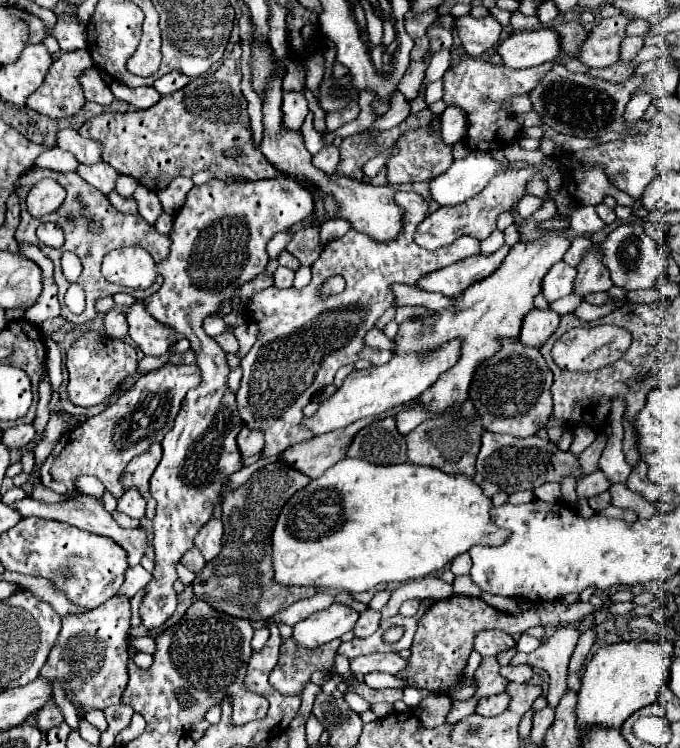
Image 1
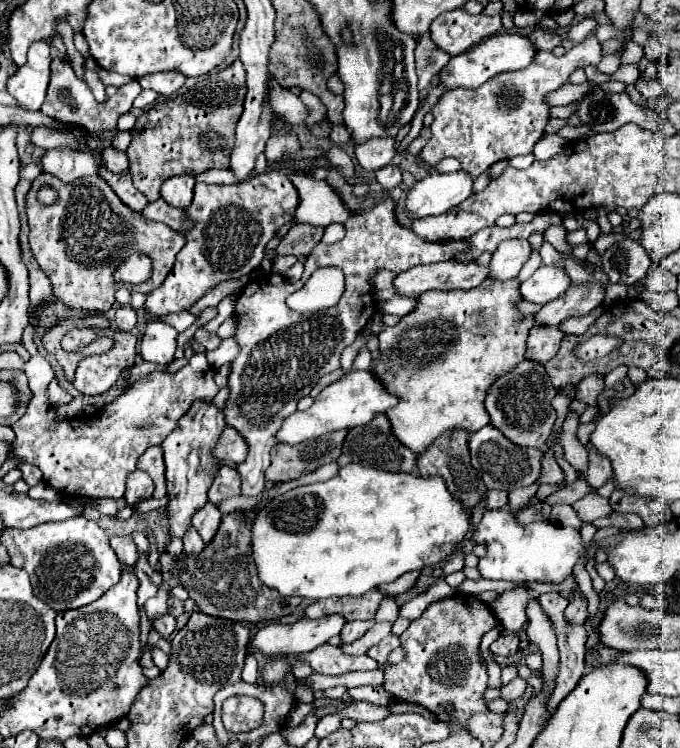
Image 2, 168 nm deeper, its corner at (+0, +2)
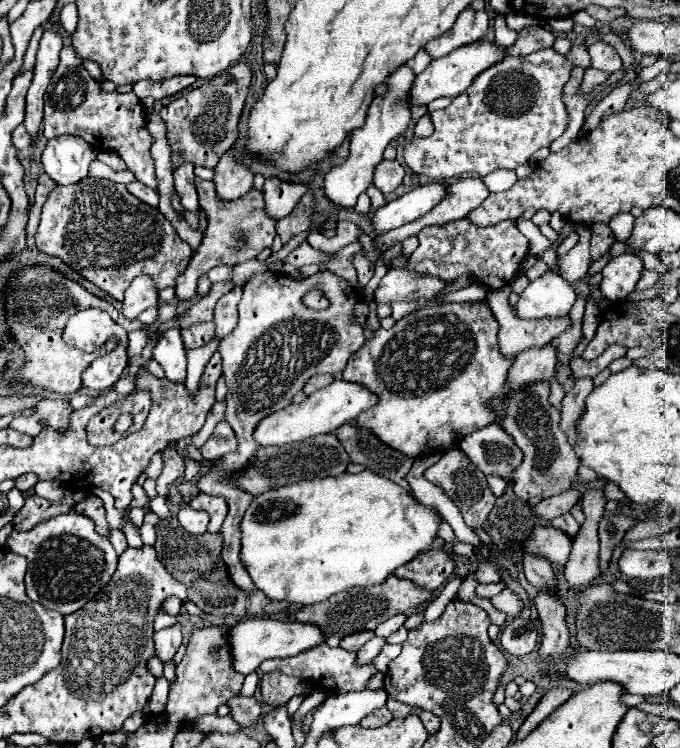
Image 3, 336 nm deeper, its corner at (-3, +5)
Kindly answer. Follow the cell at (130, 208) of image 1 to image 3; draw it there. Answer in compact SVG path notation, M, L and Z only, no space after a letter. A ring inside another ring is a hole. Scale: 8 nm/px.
M131 182L131 184L127 184L127 190L129 190L133 196L137 196L141 202L157 208L157 204L159 204L159 194L157 194L153 188L149 188L149 186L141 184L141 182Z

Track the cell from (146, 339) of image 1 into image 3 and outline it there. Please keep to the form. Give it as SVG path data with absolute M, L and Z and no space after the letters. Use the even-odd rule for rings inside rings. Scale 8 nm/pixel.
M177 328L165 330L157 336L155 348L153 348L153 360L157 360L163 370L165 378L171 382L183 382L187 372L187 358L185 358L185 348L183 348L183 338Z

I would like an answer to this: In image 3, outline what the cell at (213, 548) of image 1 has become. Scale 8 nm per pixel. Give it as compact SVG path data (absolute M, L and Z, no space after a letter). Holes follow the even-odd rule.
M199 494L199 496L195 496L191 500L191 508L193 510L205 510L211 516L211 522L207 526L207 532L219 532L223 520L227 516L227 502L223 498Z

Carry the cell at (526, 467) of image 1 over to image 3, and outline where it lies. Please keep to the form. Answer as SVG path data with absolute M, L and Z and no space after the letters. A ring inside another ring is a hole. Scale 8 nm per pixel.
M495 422L465 436L459 448L487 476L501 476L505 480L513 480L515 470L523 462L521 448Z

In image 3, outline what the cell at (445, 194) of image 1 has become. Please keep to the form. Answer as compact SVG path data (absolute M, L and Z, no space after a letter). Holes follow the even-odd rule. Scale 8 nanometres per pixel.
M429 182L413 188L411 192L391 200L373 216L373 226L379 234L385 234L397 226L409 224L421 216L425 216L433 206L447 198L445 182Z

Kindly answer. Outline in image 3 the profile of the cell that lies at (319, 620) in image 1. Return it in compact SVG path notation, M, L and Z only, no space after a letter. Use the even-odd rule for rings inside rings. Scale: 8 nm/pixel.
M247 618L247 620L231 626L231 654L235 660L233 666L241 674L255 672L259 668L259 664L267 658L295 656L295 654L315 648L317 644L323 644L323 642L325 642L325 638L317 624L285 622L285 620L273 620L273 618Z

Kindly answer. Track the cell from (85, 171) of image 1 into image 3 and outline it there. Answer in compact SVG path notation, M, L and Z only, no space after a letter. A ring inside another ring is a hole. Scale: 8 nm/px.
M63 134L47 142L41 164L45 174L57 184L75 184L89 174L89 164L95 160L95 148L79 136Z

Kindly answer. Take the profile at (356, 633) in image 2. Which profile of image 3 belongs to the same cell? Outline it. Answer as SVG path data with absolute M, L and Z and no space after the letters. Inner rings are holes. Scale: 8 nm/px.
M363 630L363 632L355 632L355 634L349 634L341 640L341 646L347 648L347 650L353 650L357 652L367 640L371 640L371 636L375 636L373 630Z

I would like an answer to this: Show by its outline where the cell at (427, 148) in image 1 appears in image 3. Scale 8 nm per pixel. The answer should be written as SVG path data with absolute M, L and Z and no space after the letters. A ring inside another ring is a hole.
M381 160L381 164L375 166L373 184L375 184L383 194L389 194L389 192L393 192L395 188L401 186L403 176L405 176L403 166L401 166L397 160Z

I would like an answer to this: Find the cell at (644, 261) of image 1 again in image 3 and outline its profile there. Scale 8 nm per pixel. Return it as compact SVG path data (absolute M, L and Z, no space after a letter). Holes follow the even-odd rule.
M621 254L613 258L603 268L603 280L601 280L601 294L607 300L625 300L633 290L641 276L643 262L635 254Z

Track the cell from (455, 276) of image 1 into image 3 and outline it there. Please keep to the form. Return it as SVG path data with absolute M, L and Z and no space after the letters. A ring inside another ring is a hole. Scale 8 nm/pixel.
M389 268L379 288L375 290L375 302L389 304L395 300L417 300L421 296L431 298L443 292L451 284L453 282L443 282L439 276L413 272L409 268L403 268L403 270Z

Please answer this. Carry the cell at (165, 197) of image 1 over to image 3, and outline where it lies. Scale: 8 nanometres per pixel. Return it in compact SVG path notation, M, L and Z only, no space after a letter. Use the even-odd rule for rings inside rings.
M181 164L181 166L173 172L173 180L175 180L175 192L179 194L183 208L187 208L187 210L197 210L197 208L199 208L199 200L197 200L193 166L191 166L191 164Z

